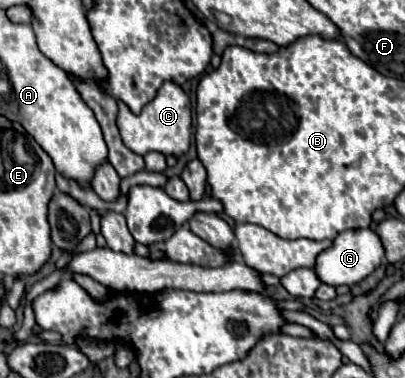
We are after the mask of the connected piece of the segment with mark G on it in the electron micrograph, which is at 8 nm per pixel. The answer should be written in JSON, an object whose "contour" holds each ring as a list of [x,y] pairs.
{"contour":[[[359,229],[359,231],[343,231],[333,239],[333,245],[319,253],[315,261],[315,273],[321,283],[327,283],[331,287],[339,285],[355,285],[361,279],[365,279],[369,273],[373,273],[383,263],[383,245],[379,243],[379,237],[371,229]]]}

